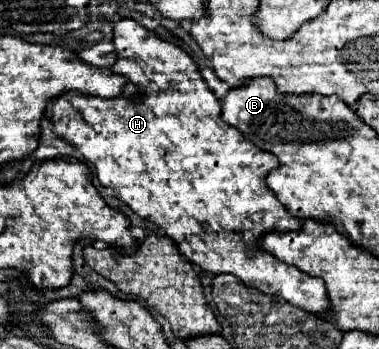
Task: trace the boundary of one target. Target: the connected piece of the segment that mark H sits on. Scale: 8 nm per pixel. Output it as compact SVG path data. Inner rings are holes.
M122 18L114 24L112 44L116 48L116 62L110 66L110 70L128 78L138 88L138 96L68 96L66 100L72 108L80 112L80 116L52 118L52 126L62 136L62 140L74 146L86 160L96 166L102 186L112 188L114 196L128 204L140 218L146 218L162 228L166 236L176 242L180 254L192 264L198 264L202 270L212 274L234 274L246 286L254 286L266 294L280 294L290 304L308 312L328 312L330 304L324 282L320 278L312 278L298 268L286 266L274 256L252 248L252 244L266 232L298 230L302 224L302 220L294 218L264 184L266 174L278 166L278 158L256 148L234 126L220 120L220 104L204 82L200 82L198 86L190 86L190 78L202 78L198 76L200 72L194 60L180 46L162 40L152 30L140 26L134 18ZM156 80L188 80L188 90L174 90L170 88L170 84L162 88L160 84L156 84Z

